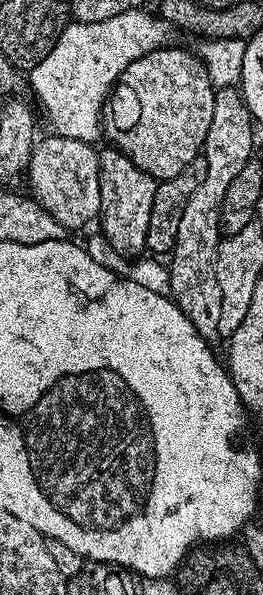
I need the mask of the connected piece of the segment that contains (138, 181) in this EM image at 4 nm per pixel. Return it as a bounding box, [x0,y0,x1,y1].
[99,148,157,260]

